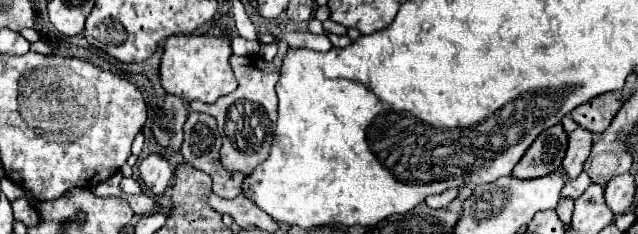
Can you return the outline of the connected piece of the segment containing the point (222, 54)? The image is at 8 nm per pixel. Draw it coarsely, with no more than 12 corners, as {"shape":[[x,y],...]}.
{"shape":[[165,39],[159,79],[183,101],[237,89],[231,39]]}

